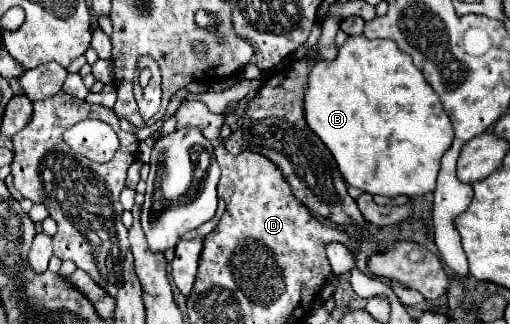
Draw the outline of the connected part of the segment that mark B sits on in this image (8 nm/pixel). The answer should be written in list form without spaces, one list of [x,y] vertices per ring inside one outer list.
[[[363,34],[349,36],[339,48],[337,58],[317,60],[307,78],[303,112],[307,126],[331,150],[349,186],[389,198],[399,194],[413,198],[435,190],[439,160],[453,140],[453,126],[421,70],[413,64],[411,56],[393,44],[393,40],[367,40]]]

